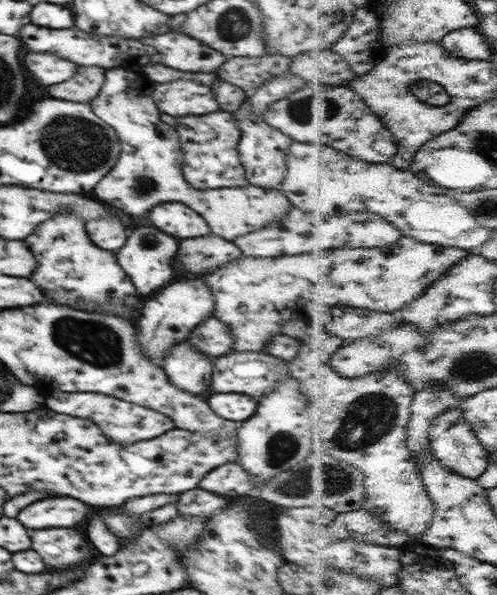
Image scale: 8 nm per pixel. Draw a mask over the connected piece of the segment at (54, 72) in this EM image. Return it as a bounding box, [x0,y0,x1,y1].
[24,54,78,86]

